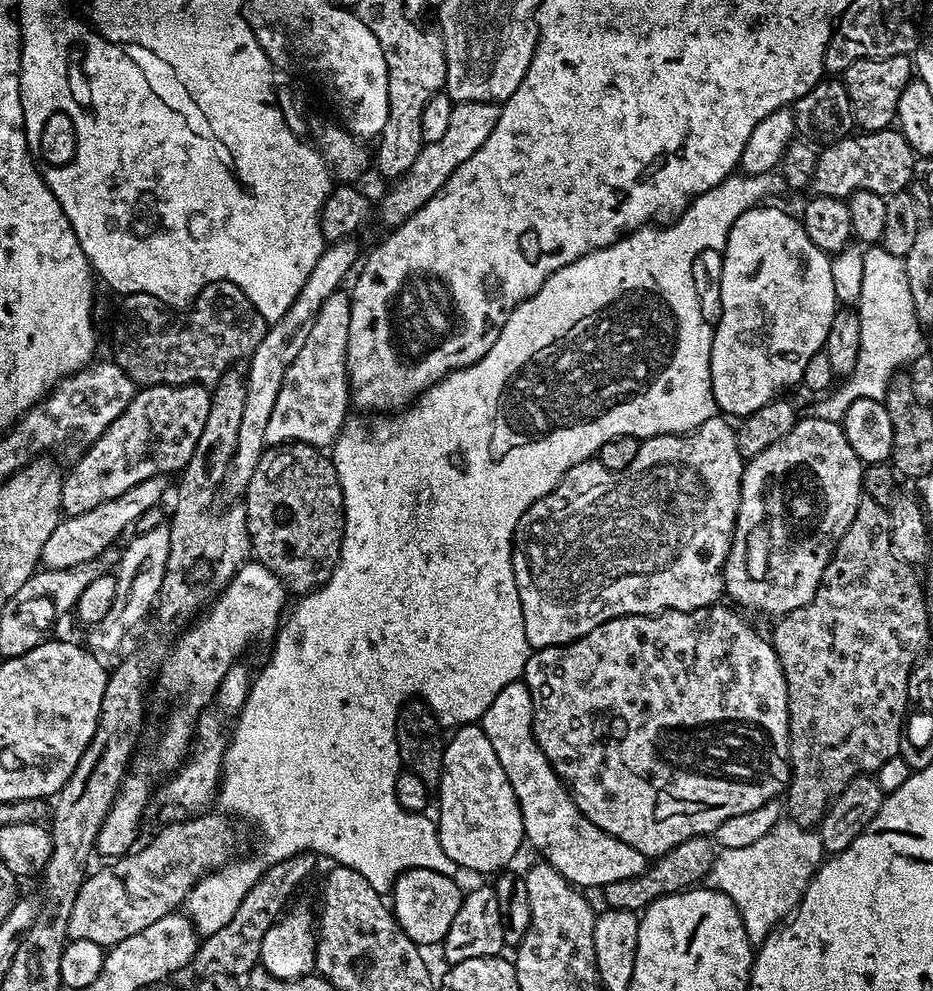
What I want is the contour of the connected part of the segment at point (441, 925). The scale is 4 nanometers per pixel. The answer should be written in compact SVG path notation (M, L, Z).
M406 870L396 879L390 889L390 907L402 931L417 944L439 945L444 935L450 930L450 922L454 922L454 914L458 907L455 879L446 874L438 874L434 870Z

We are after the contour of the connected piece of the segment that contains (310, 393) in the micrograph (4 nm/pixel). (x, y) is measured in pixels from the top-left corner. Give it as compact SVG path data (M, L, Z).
M324 334L316 340L310 340L309 338L306 340L306 344L299 351L294 362L290 363L285 372L285 377L282 378L281 389L278 390L278 396L274 401L270 420L266 423L265 445L310 444L313 448L328 450L336 443L338 434L344 429L350 415L347 345L348 337L344 334L334 337L332 344L328 344L328 336Z

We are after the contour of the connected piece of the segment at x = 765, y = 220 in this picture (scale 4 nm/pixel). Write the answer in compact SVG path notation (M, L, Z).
M757 206L746 210L728 235L728 241L724 247L724 261L722 262L722 314L720 320L714 326L712 334L712 349L710 350L710 382L712 383L712 393L716 399L716 407L721 413L729 417L743 418L749 416L754 410L766 406L770 401L777 399L781 395L783 388L788 388L791 384L799 385L803 378L803 371L806 364L816 352L821 351L826 342L826 334L830 334L830 322L834 322L834 314L838 307L838 301L834 294L834 278L830 274L832 265L829 253L822 251L814 242L810 242L810 234L806 234L803 223L796 220L788 212L783 212L780 208L764 208L768 206Z

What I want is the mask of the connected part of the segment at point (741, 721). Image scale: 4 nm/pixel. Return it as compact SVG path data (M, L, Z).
M717 602L711 608L699 608L698 610L690 610L689 612L657 612L655 616L619 616L613 620L607 620L602 626L598 626L594 630L590 630L590 634L586 634L582 638L572 641L571 644L562 644L558 648L538 648L529 655L522 683L528 687L528 693L532 699L532 736L538 742L538 746L542 750L542 754L550 763L556 775L564 782L565 788L568 789L571 797L575 800L578 810L586 817L590 818L590 822L594 822L594 826L598 826L602 830L606 830L606 834L610 834L614 838L618 838L622 842L626 842L630 846L634 846L634 850L645 854L659 854L661 852L669 852L674 846L678 846L678 842L686 842L692 836L702 836L705 834L715 833L716 828L722 822L726 822L726 818L734 818L734 814L746 814L758 810L758 806L773 803L777 799L776 795L783 793L788 787L789 780L792 779L792 765L788 759L788 683L784 677L782 666L778 662L778 656L772 649L771 643L767 639L764 640L739 616L739 611L733 610L731 607L723 608L723 603Z

